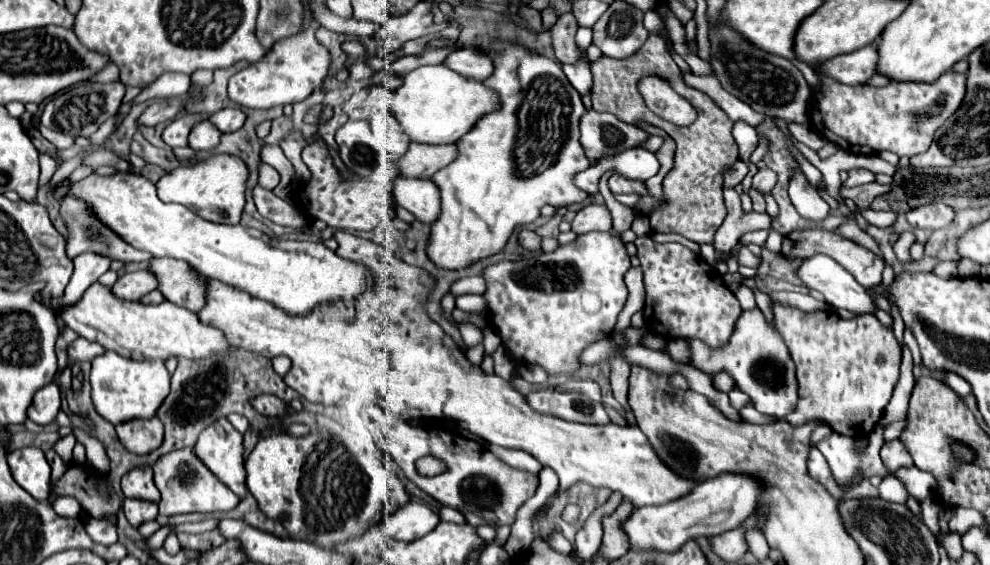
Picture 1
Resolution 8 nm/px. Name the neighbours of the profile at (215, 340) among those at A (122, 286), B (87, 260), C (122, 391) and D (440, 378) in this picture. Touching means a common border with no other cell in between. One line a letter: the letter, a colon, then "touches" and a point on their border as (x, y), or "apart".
A: touches (121, 298)
B: touches (79, 299)
C: touches (133, 359)
D: touches (214, 327)

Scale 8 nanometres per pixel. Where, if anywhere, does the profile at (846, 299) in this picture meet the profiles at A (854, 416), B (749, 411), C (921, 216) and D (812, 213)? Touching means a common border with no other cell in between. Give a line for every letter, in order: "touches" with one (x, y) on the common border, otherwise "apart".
A: touches (865, 314)
B: apart
C: apart
D: apart

